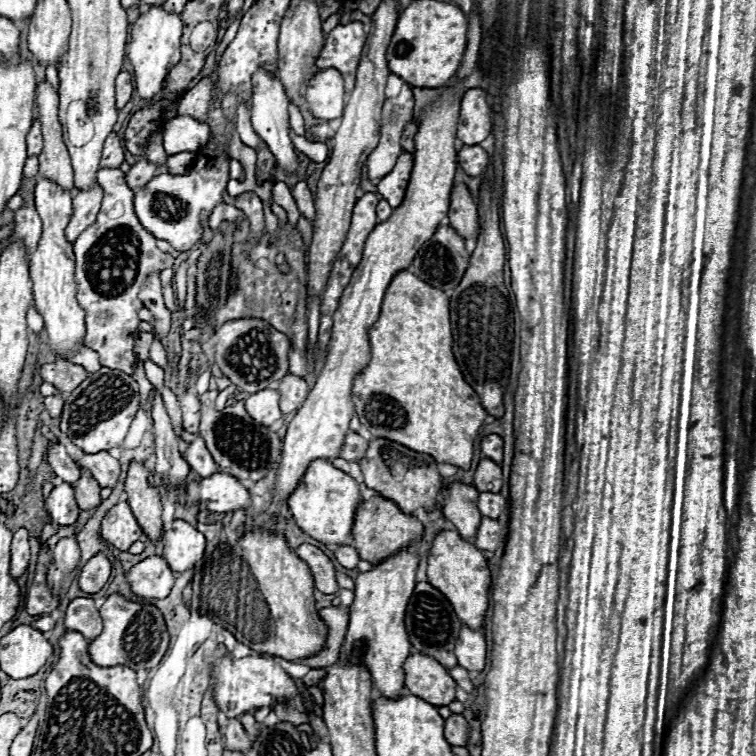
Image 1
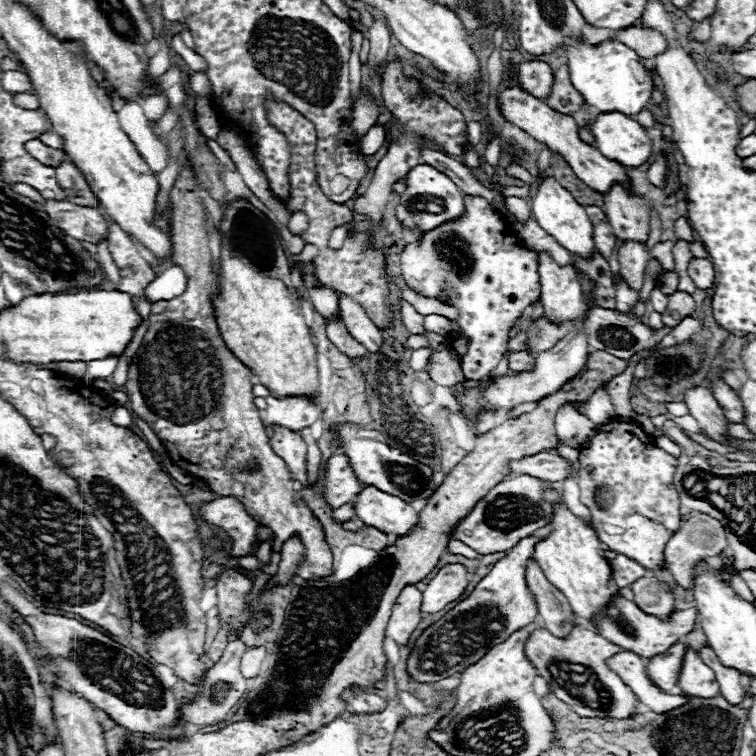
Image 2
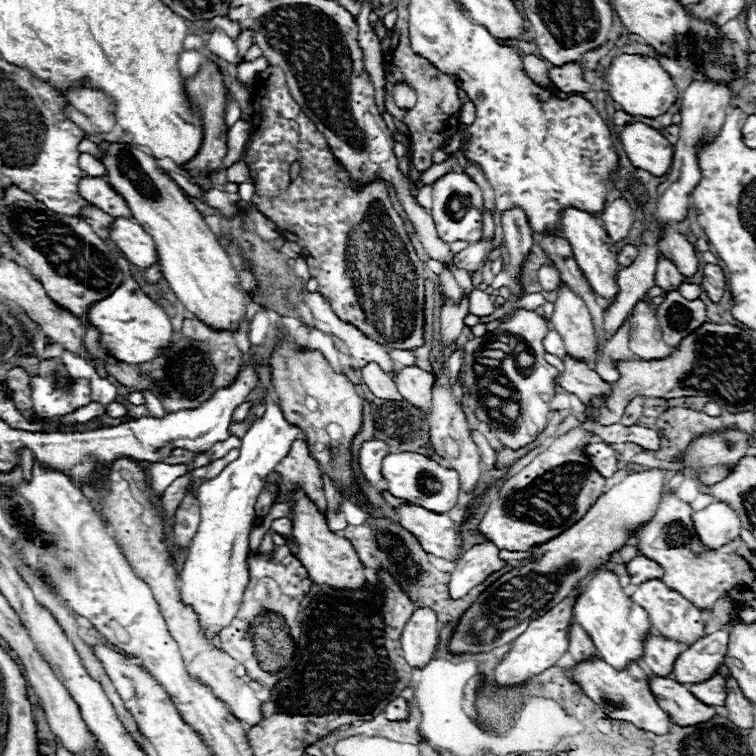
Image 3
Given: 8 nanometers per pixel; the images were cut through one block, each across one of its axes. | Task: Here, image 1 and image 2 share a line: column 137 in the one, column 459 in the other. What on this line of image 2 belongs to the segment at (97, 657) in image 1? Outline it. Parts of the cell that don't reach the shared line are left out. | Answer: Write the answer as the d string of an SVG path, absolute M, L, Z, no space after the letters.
M528 536L522 538L500 562L496 562L496 566L476 584L476 588L468 594L468 598L464 598L460 604L456 604L448 614L444 614L438 622L434 622L432 626L428 626L420 638L414 642L410 656L406 660L406 672L414 682L438 682L444 680L456 672L460 672L462 668L478 662L494 644L504 642L504 638L508 638L512 632L516 632L518 628L528 626L530 622L534 622L536 618L536 602L534 596L528 592L526 586L526 578L524 578L524 570L526 570L526 560L532 558L534 554L534 544L540 540L540 536Z

